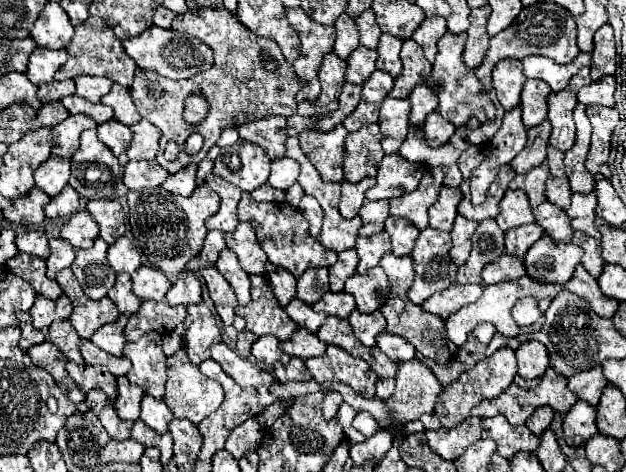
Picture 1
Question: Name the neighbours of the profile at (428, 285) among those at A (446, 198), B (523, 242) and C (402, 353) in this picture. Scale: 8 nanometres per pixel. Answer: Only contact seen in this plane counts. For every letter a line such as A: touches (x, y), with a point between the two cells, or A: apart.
A: touches (439, 229)
B: apart
C: apart

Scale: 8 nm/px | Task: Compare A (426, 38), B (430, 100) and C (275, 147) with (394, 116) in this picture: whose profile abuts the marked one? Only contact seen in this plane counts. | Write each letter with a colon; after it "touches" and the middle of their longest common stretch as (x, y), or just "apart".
A: apart
B: touches (410, 110)
C: apart

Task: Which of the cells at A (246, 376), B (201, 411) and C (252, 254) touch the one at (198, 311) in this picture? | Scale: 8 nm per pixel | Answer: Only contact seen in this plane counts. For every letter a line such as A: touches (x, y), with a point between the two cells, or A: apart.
A: touches (212, 345)
B: touches (189, 357)
C: apart

